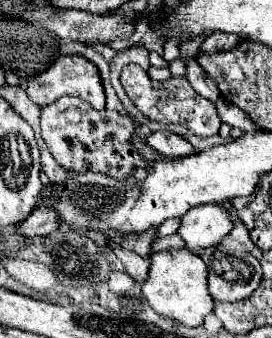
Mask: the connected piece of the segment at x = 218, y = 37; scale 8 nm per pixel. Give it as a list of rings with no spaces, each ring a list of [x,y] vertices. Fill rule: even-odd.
[[[213,33],[211,37],[205,39],[205,43],[201,45],[203,53],[215,53],[219,49],[231,49],[233,45],[239,43],[239,37],[229,35],[229,33]]]

